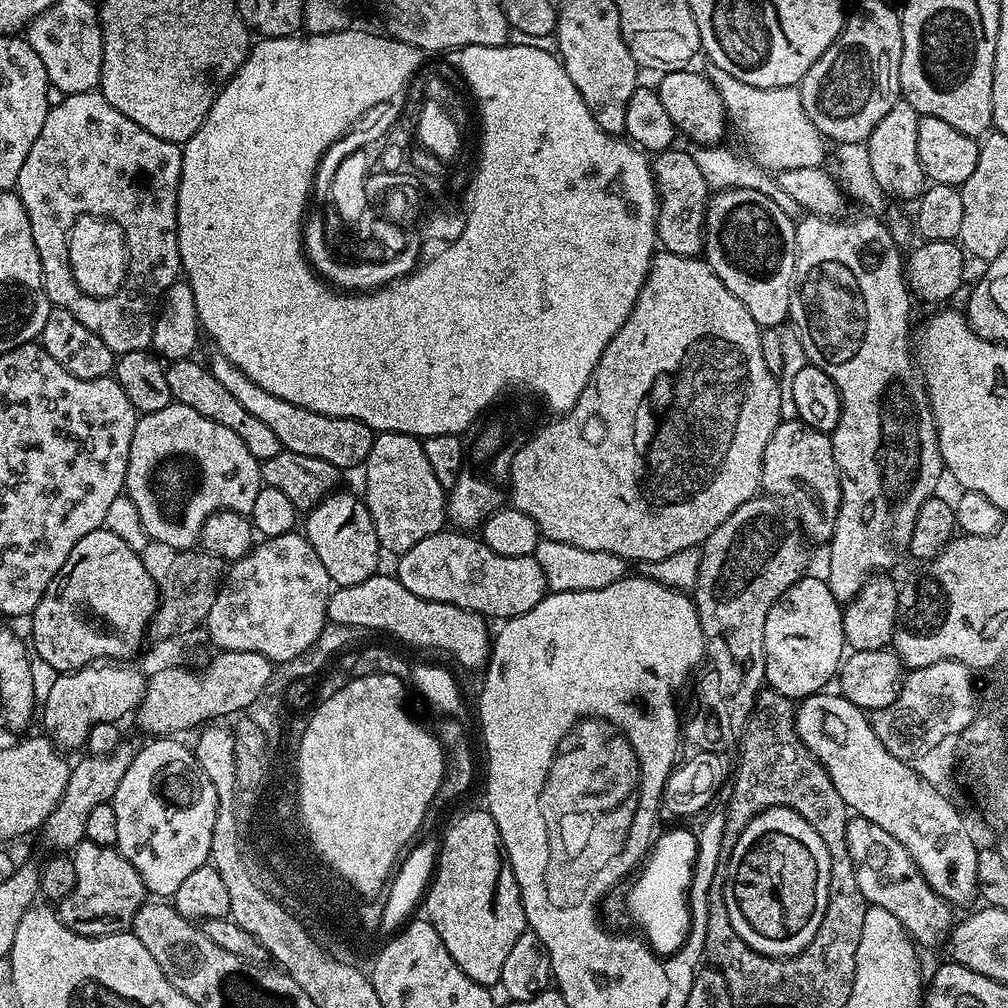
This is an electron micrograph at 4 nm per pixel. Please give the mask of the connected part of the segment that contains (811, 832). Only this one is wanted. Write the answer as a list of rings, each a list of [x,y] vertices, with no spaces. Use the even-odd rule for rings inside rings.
[[[770,808],[754,816],[744,830],[735,837],[736,845],[732,848],[732,853],[728,856],[728,881],[723,881],[722,887],[727,913],[730,916],[730,924],[737,932],[737,936],[742,938],[755,952],[761,952],[763,956],[797,956],[803,948],[810,946],[814,934],[818,934],[818,926],[822,926],[822,918],[828,909],[828,887],[830,886],[830,866],[832,859],[826,850],[826,842],[819,836],[810,823],[806,822],[790,808]]]

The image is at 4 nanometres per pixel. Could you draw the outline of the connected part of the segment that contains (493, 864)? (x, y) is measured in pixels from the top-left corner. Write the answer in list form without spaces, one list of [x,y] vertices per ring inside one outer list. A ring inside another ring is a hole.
[[[483,807],[462,813],[449,826],[448,833],[442,836],[434,879],[428,885],[422,908],[428,911],[425,912],[426,919],[432,923],[434,930],[438,930],[438,938],[442,938],[446,950],[450,950],[450,958],[458,962],[460,969],[474,982],[485,986],[499,985],[502,966],[514,942],[518,942],[528,928],[528,919],[522,906],[518,882],[508,865],[508,857],[504,855],[504,843],[498,826],[494,826],[494,818]]]

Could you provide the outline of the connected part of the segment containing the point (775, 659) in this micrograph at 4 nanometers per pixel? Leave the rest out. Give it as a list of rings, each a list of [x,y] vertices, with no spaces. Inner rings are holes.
[[[813,574],[800,577],[794,586],[790,586],[776,599],[774,606],[770,606],[770,614],[766,614],[766,638],[764,639],[764,653],[766,654],[766,670],[764,678],[767,687],[782,694],[787,700],[799,702],[805,696],[812,696],[815,692],[823,692],[828,684],[839,673],[841,661],[846,656],[844,642],[844,613],[841,601],[834,598],[827,579],[820,580]]]

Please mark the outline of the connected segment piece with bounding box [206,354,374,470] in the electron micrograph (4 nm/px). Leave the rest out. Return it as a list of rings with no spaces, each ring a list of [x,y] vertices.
[[[216,354],[212,361],[207,361],[206,367],[209,372],[218,378],[218,383],[234,397],[245,410],[250,410],[254,418],[258,418],[278,437],[281,449],[294,454],[306,454],[306,458],[322,458],[322,462],[330,462],[338,469],[359,469],[364,459],[372,449],[371,428],[367,428],[362,422],[350,418],[338,418],[318,414],[314,410],[306,410],[302,406],[294,406],[294,402],[286,402],[286,398],[278,398],[270,394],[270,390],[262,390],[258,382],[250,382],[242,370],[230,362],[230,358]]]

